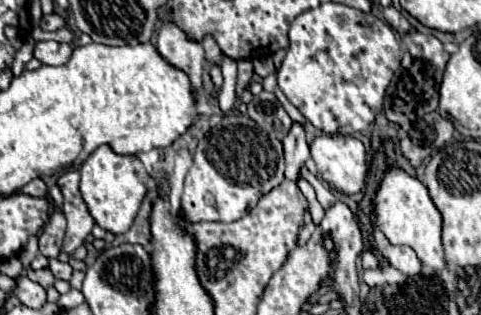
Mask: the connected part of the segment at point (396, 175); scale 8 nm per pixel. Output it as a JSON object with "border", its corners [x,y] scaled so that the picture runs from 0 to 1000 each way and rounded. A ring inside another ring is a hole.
{"border":[[[832,533],[807,540],[782,610],[778,654],[782,654],[778,717],[786,730],[794,730],[815,775],[852,781],[869,806],[869,819],[877,825],[881,844],[894,844],[902,857],[923,857],[927,832],[923,832],[919,762],[915,762],[919,686],[915,686],[911,660],[902,654],[902,641],[894,635],[890,597],[873,571],[848,559]]]}

